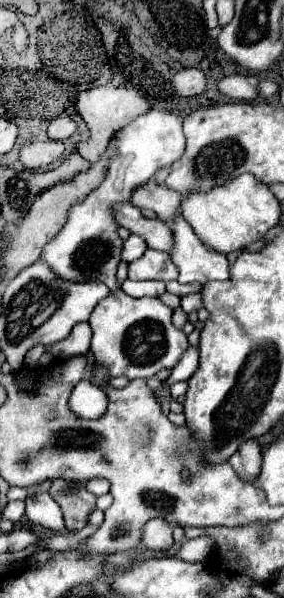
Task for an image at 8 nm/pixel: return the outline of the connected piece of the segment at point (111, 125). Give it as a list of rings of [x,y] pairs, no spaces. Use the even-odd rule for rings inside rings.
[[[111,85],[93,87],[93,89],[87,89],[87,93],[81,91],[77,95],[75,109],[89,127],[89,139],[77,143],[77,151],[83,159],[87,159],[91,163],[101,157],[109,139],[119,129],[125,127],[125,119],[123,119],[125,111],[129,111],[133,115],[133,111],[129,107],[125,107],[121,111],[121,115],[117,115],[117,97],[119,97],[119,105],[121,105],[121,91],[111,91]],[[101,95],[111,97],[107,101],[107,107],[105,107],[105,103],[101,103]]]

